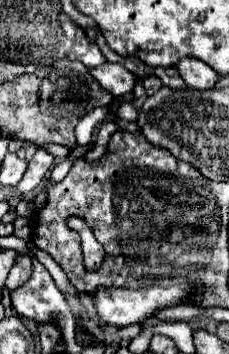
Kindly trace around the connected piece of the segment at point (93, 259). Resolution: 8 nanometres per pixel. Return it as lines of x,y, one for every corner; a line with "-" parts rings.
69,220
69,226
75,228
81,236
81,246
83,246
83,256
85,256
85,266
89,270
95,270
101,264
101,258
105,256
105,252
101,252
101,244
97,244
91,228
83,222
83,220

